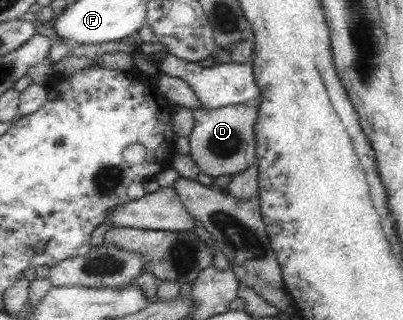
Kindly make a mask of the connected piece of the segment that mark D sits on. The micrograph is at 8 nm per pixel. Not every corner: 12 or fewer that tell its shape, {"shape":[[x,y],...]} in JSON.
{"shape":[[257,105],[190,108],[200,173],[256,163]]}

